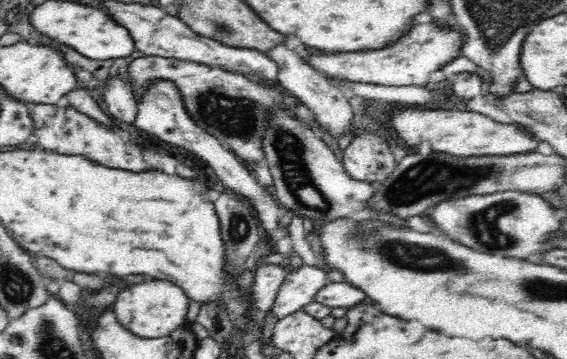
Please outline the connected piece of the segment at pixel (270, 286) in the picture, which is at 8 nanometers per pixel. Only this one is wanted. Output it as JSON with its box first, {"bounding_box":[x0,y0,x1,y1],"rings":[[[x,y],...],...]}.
{"bounding_box":[251,263,289,316],"rings":[[[269,263],[255,269],[251,290],[255,290],[255,296],[259,300],[259,316],[262,316],[265,310],[271,309],[289,271],[287,267],[277,263]]]}

